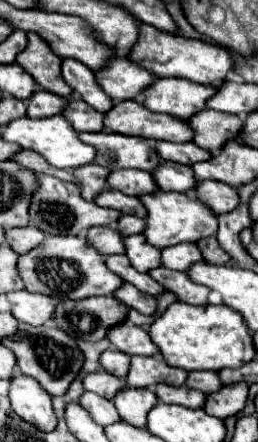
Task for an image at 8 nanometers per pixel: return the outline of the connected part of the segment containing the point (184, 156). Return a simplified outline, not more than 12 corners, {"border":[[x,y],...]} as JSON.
{"border":[[157,142],[163,160],[193,166],[211,152],[189,144]]}

